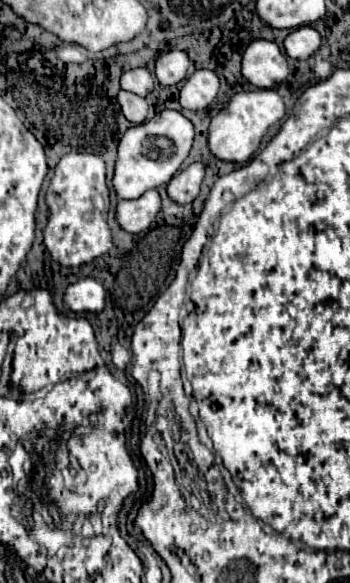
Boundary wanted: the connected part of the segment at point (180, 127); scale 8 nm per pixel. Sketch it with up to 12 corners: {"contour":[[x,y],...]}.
{"contour":[[179,111],[133,125],[119,141],[113,189],[137,199],[189,155]]}

